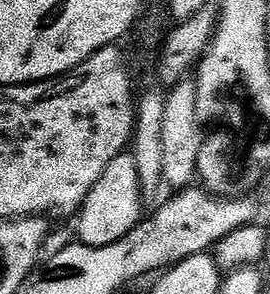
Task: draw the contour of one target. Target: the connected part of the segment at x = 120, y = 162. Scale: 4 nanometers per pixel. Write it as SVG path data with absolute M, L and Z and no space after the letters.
M129 152L119 153L108 167L104 167L104 175L96 179L92 191L84 199L81 209L76 214L78 221L77 240L88 247L106 247L123 239L143 218L144 202L136 175L136 163Z

